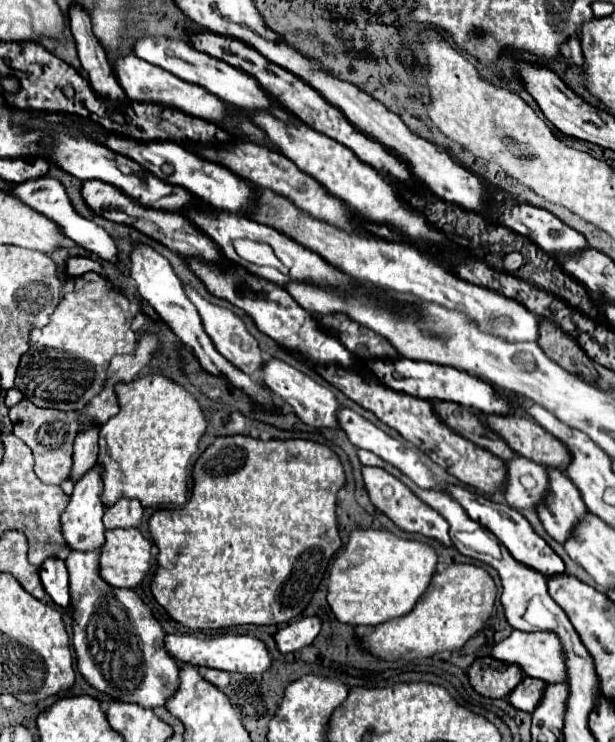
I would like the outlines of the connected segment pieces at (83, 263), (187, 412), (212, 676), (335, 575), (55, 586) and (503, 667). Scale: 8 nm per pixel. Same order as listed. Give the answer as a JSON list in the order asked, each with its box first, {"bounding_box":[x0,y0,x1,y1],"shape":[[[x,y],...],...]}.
[{"bounding_box":[67,258,105,276],"shape":[[[71,258],[67,262],[67,274],[69,276],[79,276],[83,272],[99,272],[101,276],[105,276],[101,264],[95,262],[95,260],[89,260],[89,258]]]},{"bounding_box":[99,374,209,506],"shape":[[[149,374],[115,386],[119,414],[103,424],[99,434],[99,464],[103,464],[105,486],[103,504],[111,506],[117,498],[139,498],[141,504],[177,504],[187,502],[191,456],[199,448],[209,420],[197,398],[181,384],[163,374]]]},{"bounding_box":[199,666,231,688],"shape":[[[203,666],[199,672],[203,674],[203,678],[207,678],[217,688],[225,688],[229,684],[229,680],[231,680],[231,672],[225,672],[225,670],[215,670],[215,668]]]},{"bounding_box":[327,530,437,626],"shape":[[[353,530],[345,552],[333,562],[327,602],[343,624],[379,626],[411,612],[429,588],[435,566],[437,550],[427,542],[399,538],[389,530]]]},{"bounding_box":[39,558,71,608],"shape":[[[61,558],[47,560],[41,566],[39,574],[41,574],[41,582],[43,582],[47,594],[51,596],[51,600],[57,606],[67,608],[71,602],[71,594],[69,594],[69,574],[65,568],[65,562]]]},{"bounding_box":[469,658,523,698],"shape":[[[477,658],[469,668],[471,686],[487,698],[505,698],[523,680],[523,670],[517,664],[505,664],[495,658]]]}]

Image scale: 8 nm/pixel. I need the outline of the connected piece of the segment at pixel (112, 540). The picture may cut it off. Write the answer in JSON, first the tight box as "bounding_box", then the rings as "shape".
{"bounding_box":[101,528,151,588],"shape":[[[139,528],[105,530],[101,578],[117,588],[135,588],[151,570],[151,542]]]}

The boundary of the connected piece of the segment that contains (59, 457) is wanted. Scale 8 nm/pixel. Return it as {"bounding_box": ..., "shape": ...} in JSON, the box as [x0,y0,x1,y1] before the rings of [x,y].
{"bounding_box":[9,400,79,486],"shape":[[[23,400],[9,410],[9,418],[15,426],[13,434],[33,450],[35,474],[39,476],[39,480],[55,486],[69,480],[73,470],[73,442],[79,432],[77,414],[55,410],[55,408],[39,408],[33,402]]]}

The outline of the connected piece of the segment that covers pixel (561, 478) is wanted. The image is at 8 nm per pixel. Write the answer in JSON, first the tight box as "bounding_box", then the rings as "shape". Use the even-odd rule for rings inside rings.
{"bounding_box":[537,470,587,544],"shape":[[[549,470],[549,474],[551,490],[547,494],[547,502],[539,506],[537,514],[547,534],[563,544],[571,538],[571,532],[575,532],[579,520],[587,516],[587,506],[577,486],[561,470]]]}

